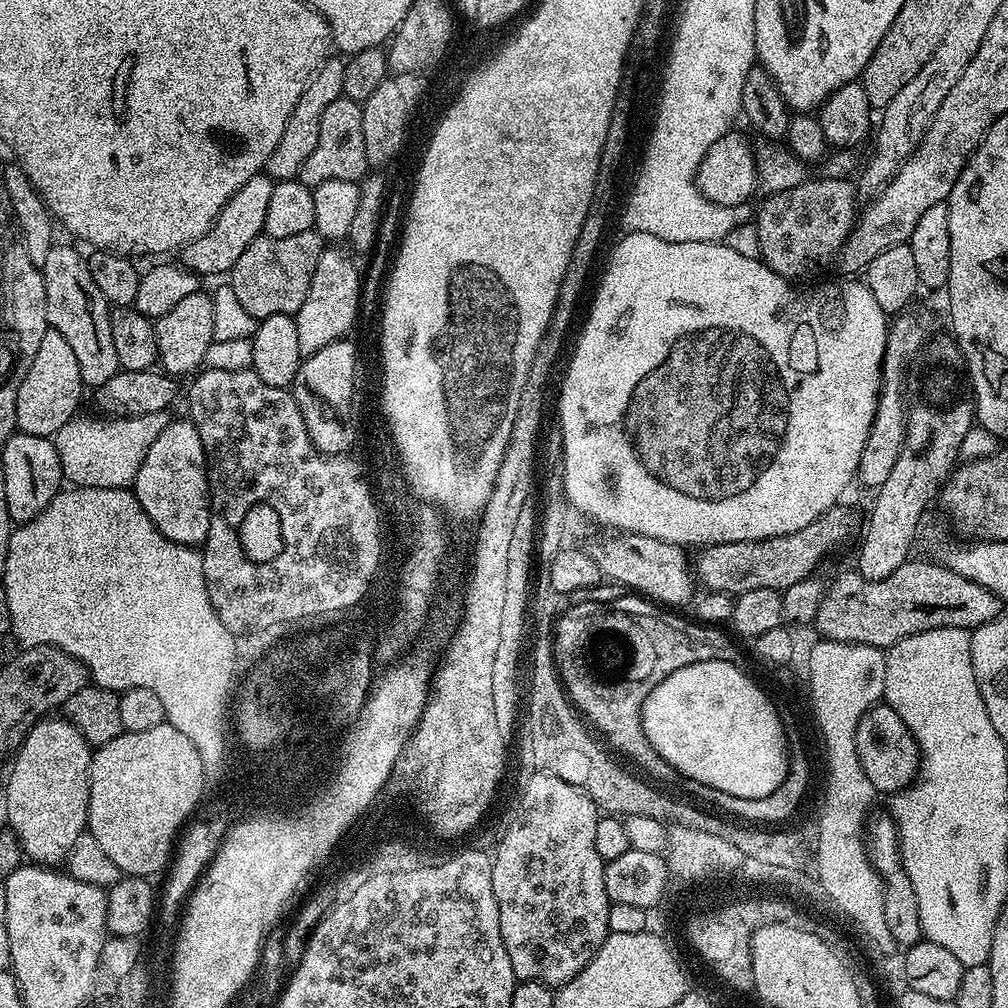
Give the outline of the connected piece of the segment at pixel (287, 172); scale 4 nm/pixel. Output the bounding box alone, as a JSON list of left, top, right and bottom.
[264,58,345,181]

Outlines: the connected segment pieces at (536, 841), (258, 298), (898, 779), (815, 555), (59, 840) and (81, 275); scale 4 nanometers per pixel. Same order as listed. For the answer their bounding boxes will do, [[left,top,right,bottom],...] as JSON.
[[492,774,610,986],[230,230,325,322],[856,702,918,794],[694,506,852,597],[4,718,93,866],[42,243,121,390]]

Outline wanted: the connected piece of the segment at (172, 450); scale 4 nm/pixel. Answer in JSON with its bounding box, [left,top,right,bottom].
[134,419,212,546]

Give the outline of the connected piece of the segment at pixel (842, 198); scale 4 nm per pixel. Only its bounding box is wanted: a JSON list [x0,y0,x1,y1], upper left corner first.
[755,178,858,276]

